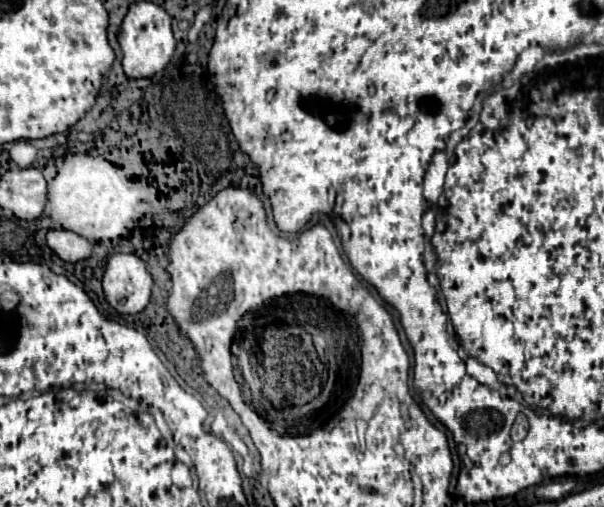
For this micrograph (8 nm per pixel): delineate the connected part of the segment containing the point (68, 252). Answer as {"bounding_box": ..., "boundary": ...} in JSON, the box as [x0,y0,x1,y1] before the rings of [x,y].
{"bounding_box":[47,230,91,262],"boundary":[[[49,230],[47,236],[47,246],[65,262],[79,262],[91,256],[91,246],[89,242],[69,230]]]}

